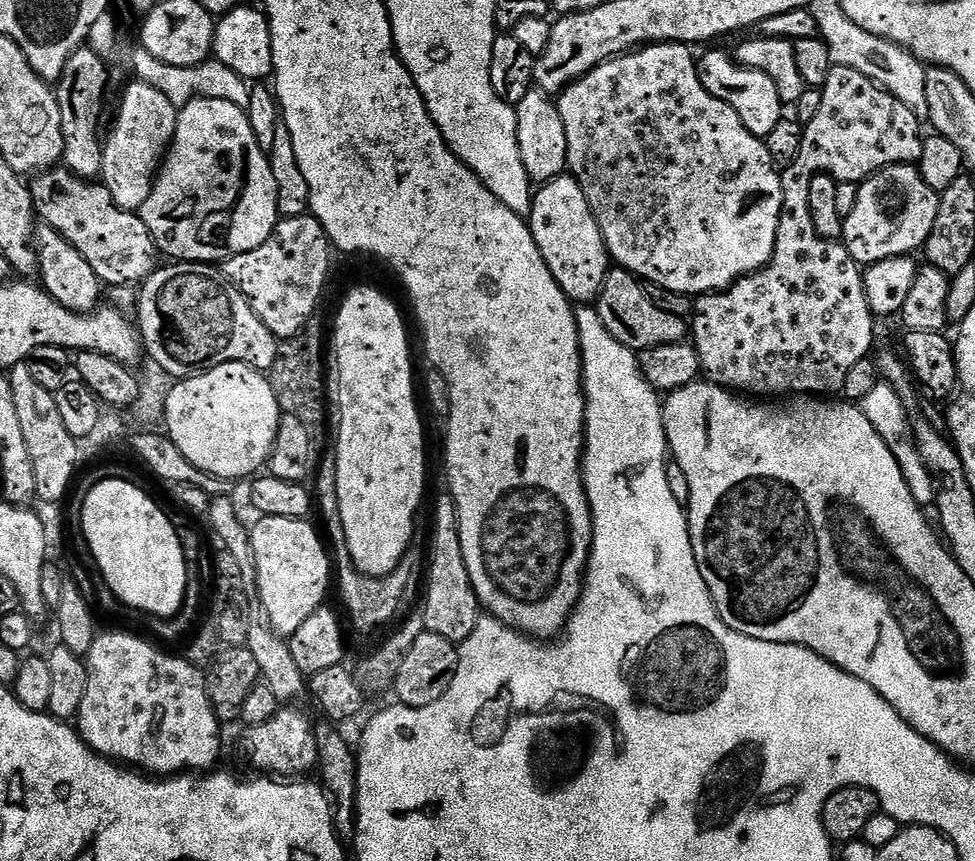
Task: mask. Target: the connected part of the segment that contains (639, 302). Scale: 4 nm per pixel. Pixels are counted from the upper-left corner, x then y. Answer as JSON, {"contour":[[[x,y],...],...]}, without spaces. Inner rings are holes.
{"contour":[[[619,266],[609,267],[606,282],[602,284],[600,296],[595,300],[594,307],[602,322],[606,322],[606,330],[610,330],[610,334],[614,334],[614,338],[618,338],[622,346],[632,349],[637,354],[644,348],[683,344],[690,332],[690,324],[685,317],[658,310],[658,306],[650,302],[641,281]]]}

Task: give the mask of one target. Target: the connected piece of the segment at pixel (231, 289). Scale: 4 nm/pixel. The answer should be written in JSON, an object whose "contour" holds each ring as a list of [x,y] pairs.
{"contour":[[[168,262],[157,267],[156,273],[148,277],[138,288],[138,329],[146,345],[146,356],[156,360],[172,378],[187,378],[197,372],[218,366],[221,362],[239,360],[257,370],[270,370],[274,366],[278,341],[270,336],[266,326],[252,312],[250,302],[225,278],[223,271],[212,264],[199,262]]]}

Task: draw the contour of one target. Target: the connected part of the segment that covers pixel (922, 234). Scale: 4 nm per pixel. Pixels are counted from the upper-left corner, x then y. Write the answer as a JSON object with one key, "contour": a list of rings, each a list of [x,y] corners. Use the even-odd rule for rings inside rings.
{"contour":[[[895,164],[880,172],[886,174],[886,178],[898,178],[896,184],[906,194],[906,206],[900,216],[890,220],[876,200],[878,194],[872,194],[872,190],[866,194],[866,185],[859,185],[854,210],[850,210],[850,214],[844,218],[842,243],[850,258],[854,258],[854,262],[861,266],[882,262],[886,258],[919,253],[930,238],[930,230],[934,230],[934,218],[938,218],[939,195],[933,188],[926,186],[916,164]]]}

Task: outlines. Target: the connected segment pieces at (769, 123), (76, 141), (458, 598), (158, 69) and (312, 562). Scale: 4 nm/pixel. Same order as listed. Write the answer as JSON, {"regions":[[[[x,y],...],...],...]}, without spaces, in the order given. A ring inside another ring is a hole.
{"regions":[[[[708,52],[704,57],[701,55],[698,67],[702,86],[706,86],[706,90],[710,90],[714,98],[730,105],[738,114],[738,118],[742,118],[750,134],[767,138],[770,130],[774,130],[774,126],[778,126],[778,122],[785,119],[786,105],[780,101],[778,89],[775,88],[774,82],[770,82],[770,78],[766,78],[766,74],[742,67],[729,53],[727,56],[724,52]]],[[[87,46],[79,48],[70,56],[70,62],[66,64],[66,70],[60,75],[55,85],[58,110],[62,114],[62,138],[64,139],[63,167],[67,168],[81,180],[95,181],[104,170],[104,145],[102,132],[100,136],[100,95],[104,92],[104,86],[108,82],[108,68],[105,57],[99,56],[93,48]]],[[[444,498],[436,504],[436,529],[432,532],[432,553],[428,556],[428,585],[424,588],[424,631],[433,632],[457,646],[464,643],[474,626],[478,626],[482,605],[476,597],[470,574],[466,570],[466,558],[462,554],[460,523],[456,517],[456,505]]],[[[136,46],[132,52],[132,72],[139,83],[146,86],[154,86],[165,98],[179,110],[185,108],[192,100],[197,98],[218,98],[226,102],[234,102],[234,106],[247,110],[250,106],[250,94],[252,93],[249,81],[244,80],[230,66],[222,66],[214,58],[203,60],[194,66],[170,66],[170,62],[162,62],[154,58],[143,46]]],[[[260,516],[257,521],[250,528],[256,563],[254,592],[260,595],[260,604],[268,615],[267,627],[277,636],[291,638],[294,630],[325,603],[328,584],[330,588],[330,552],[321,533],[316,533],[307,519]]]]}

